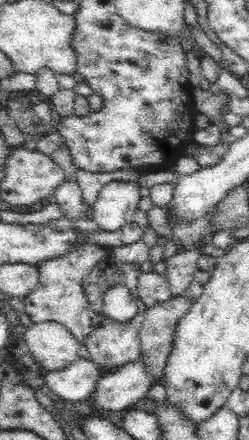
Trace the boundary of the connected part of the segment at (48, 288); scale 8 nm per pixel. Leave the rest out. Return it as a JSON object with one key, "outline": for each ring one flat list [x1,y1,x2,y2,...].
{"outline":[[84,243,78,249,62,255,56,259,48,259,44,263,38,263,36,267,40,270,40,283,36,290,24,300,26,314,33,323,46,323,58,321,62,323,73,335,80,345,86,341,96,327,102,322,103,316,95,314,89,309,88,301,84,296,82,280,88,275,94,266,101,262,107,255,111,255,110,246,99,246,98,244]]}

